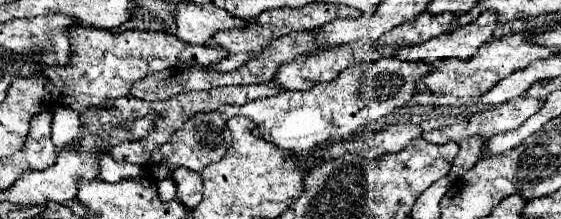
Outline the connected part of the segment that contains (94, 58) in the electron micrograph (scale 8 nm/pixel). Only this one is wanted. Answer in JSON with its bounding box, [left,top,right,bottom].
[42,25,228,113]

